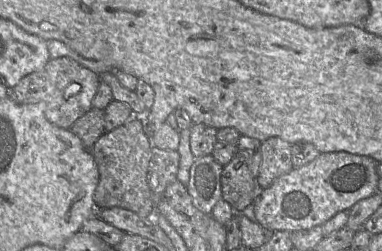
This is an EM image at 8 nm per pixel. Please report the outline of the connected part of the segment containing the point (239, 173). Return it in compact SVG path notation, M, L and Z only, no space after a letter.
M237 153L226 166L223 166L222 199L228 202L236 213L241 213L255 201L258 192L258 185L245 158Z

